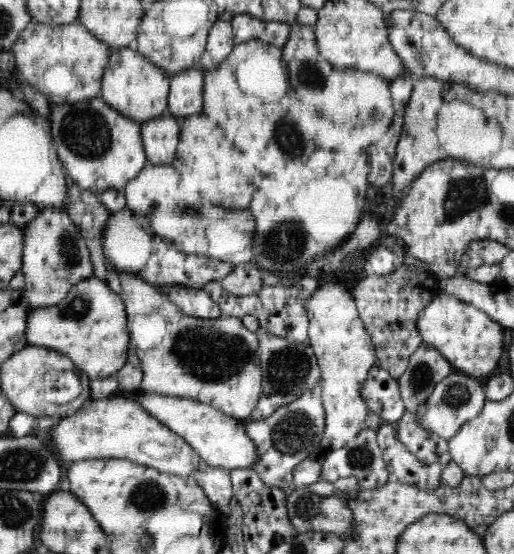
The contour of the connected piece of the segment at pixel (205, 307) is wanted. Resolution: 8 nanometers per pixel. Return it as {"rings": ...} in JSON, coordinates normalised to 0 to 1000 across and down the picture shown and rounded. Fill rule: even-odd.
{"rings":[[[335,518],[327,522],[327,538],[340,547],[354,565],[397,576],[432,572],[432,560],[422,545],[412,543],[409,531],[397,522]]]}

